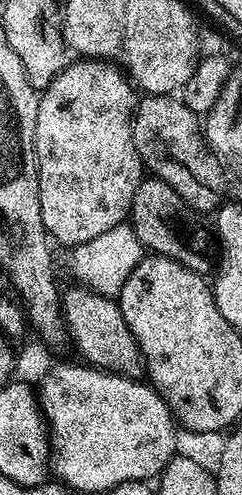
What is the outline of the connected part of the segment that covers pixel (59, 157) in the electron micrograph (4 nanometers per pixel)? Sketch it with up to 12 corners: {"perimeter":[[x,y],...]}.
{"perimeter":[[113,62],[41,92],[34,148],[51,240],[123,226],[144,178],[136,94]]}

